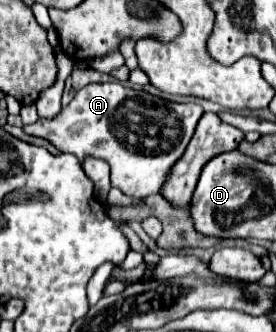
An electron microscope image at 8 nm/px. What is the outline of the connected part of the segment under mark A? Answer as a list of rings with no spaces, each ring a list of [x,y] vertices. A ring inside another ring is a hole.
[[[90,83],[54,119],[38,119],[32,125],[24,125],[24,131],[48,139],[62,153],[76,155],[80,163],[86,157],[104,159],[112,169],[112,187],[146,199],[160,193],[172,163],[184,155],[186,139],[192,139],[200,115],[202,109],[196,103],[164,101],[120,83]]]

